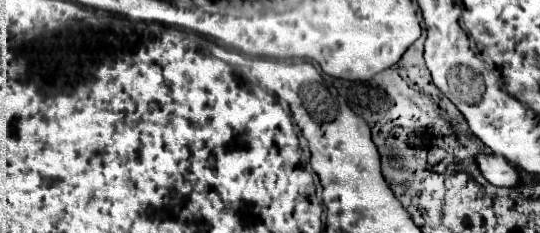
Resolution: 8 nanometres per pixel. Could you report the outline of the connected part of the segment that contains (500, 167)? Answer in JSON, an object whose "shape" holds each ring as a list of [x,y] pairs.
{"shape":[[[480,154],[476,160],[478,160],[478,168],[480,168],[482,176],[490,184],[502,186],[502,188],[518,188],[518,186],[522,186],[522,178],[520,178],[518,170],[510,162],[506,162],[502,156]]]}

